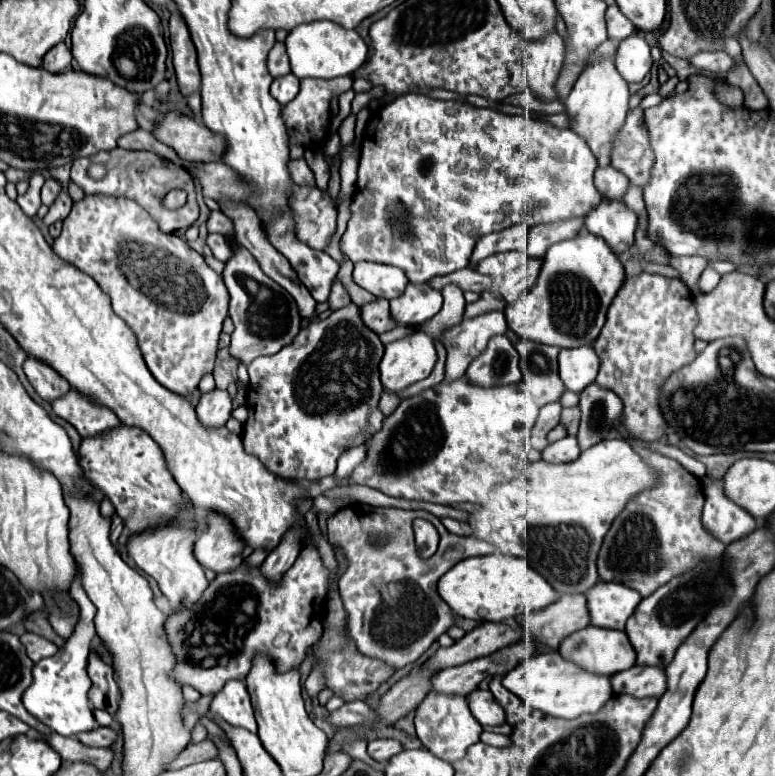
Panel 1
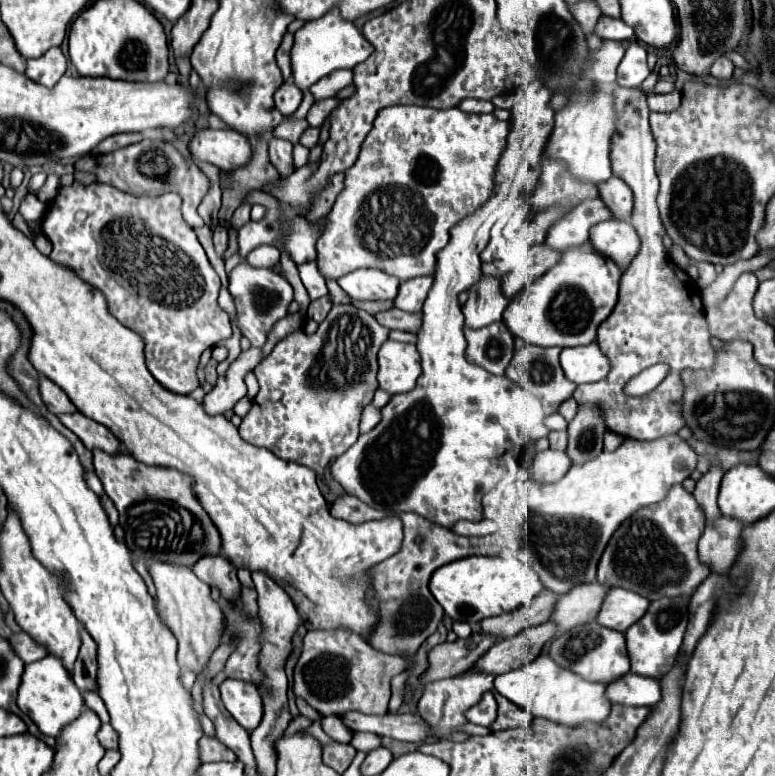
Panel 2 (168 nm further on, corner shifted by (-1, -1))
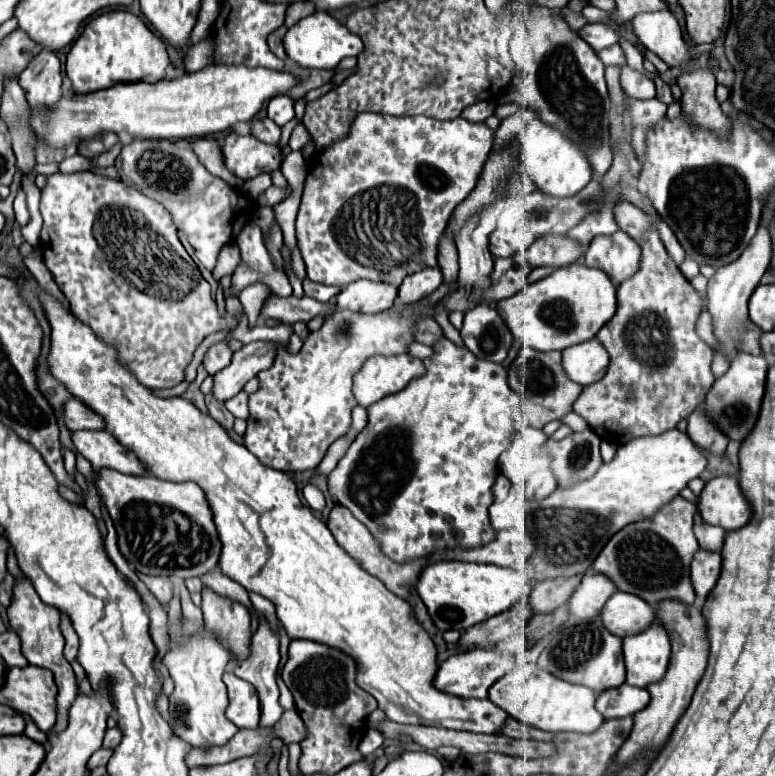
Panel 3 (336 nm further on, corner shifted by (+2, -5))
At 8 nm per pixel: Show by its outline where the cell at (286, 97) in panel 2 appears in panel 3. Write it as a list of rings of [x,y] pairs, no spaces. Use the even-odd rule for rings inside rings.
[[[275,96],[271,98],[269,106],[267,106],[267,112],[269,112],[269,118],[277,124],[277,126],[285,126],[289,120],[295,118],[295,110],[293,110],[293,100],[289,96]]]

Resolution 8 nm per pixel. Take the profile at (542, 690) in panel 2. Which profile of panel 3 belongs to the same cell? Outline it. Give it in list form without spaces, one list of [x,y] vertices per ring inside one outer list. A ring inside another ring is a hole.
[[[537,664],[517,666],[489,688],[489,700],[493,704],[497,704],[523,724],[535,726],[545,732],[595,732],[605,720],[595,708],[595,698],[597,694],[591,688],[561,680],[551,672],[539,668]]]

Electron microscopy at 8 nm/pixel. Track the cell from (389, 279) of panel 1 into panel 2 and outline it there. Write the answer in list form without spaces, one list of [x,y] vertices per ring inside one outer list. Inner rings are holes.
[[[362,268],[346,274],[338,284],[352,300],[394,300],[400,280],[382,270]]]

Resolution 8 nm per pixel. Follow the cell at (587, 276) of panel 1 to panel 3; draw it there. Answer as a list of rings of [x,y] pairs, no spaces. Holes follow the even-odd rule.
[[[581,262],[557,268],[543,280],[497,302],[497,312],[515,340],[541,352],[565,350],[595,338],[601,326],[613,318],[615,310],[617,290],[611,278],[601,268],[589,268]]]

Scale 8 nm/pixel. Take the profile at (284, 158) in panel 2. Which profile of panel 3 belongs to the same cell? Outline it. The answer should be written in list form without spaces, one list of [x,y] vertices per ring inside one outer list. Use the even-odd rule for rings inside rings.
[[[265,118],[265,120],[255,120],[255,122],[251,122],[251,134],[253,134],[255,138],[259,138],[261,142],[275,146],[275,144],[279,142],[279,138],[281,138],[281,128],[279,128],[273,120]]]

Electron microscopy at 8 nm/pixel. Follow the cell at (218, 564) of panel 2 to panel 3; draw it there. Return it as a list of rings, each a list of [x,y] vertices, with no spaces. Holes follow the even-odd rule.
[[[203,586],[201,610],[205,626],[213,634],[219,634],[219,640],[227,642],[227,648],[237,654],[237,660],[247,658],[247,644],[251,640],[249,610],[241,602],[213,592],[209,586]]]

